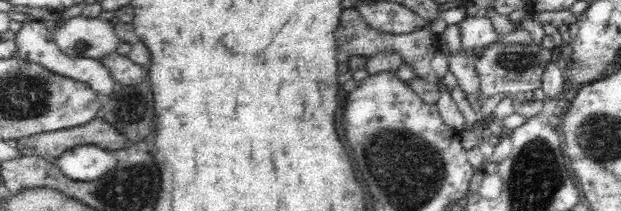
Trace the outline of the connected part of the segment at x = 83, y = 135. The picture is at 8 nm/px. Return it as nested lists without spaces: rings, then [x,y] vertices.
[[[94,118],[78,128],[66,128],[58,132],[44,132],[38,136],[28,136],[26,140],[16,140],[22,156],[36,156],[46,162],[56,162],[66,150],[78,146],[102,146],[108,152],[118,152],[128,146],[128,138],[122,136],[108,122]]]

